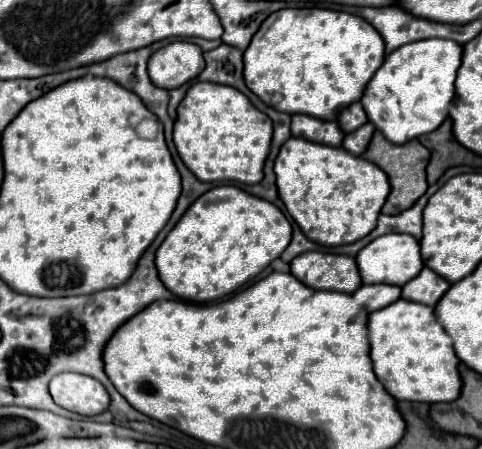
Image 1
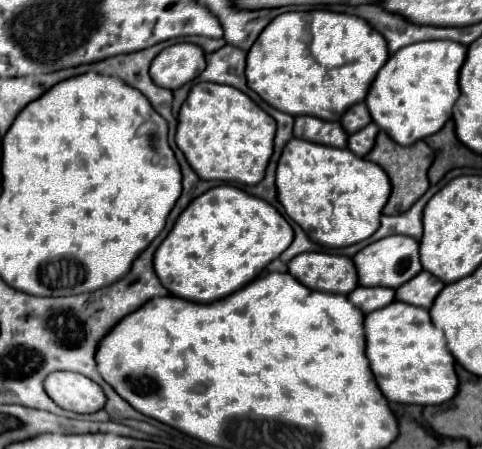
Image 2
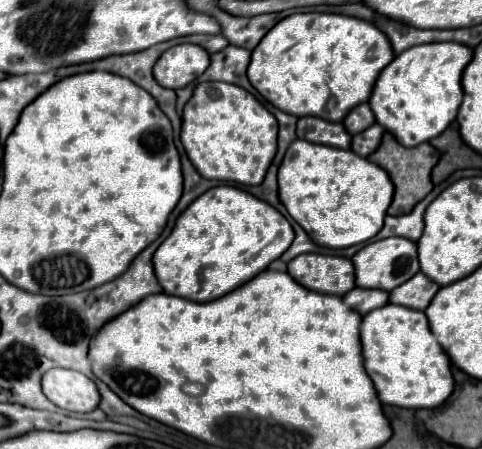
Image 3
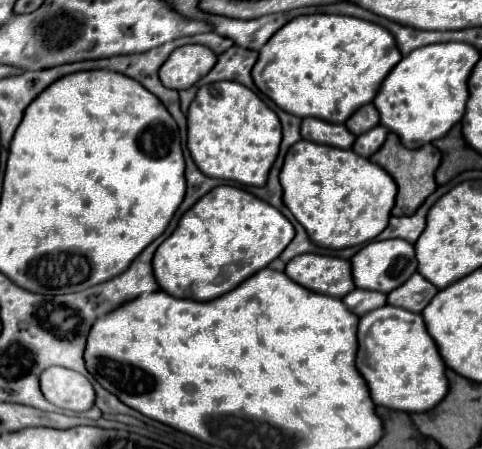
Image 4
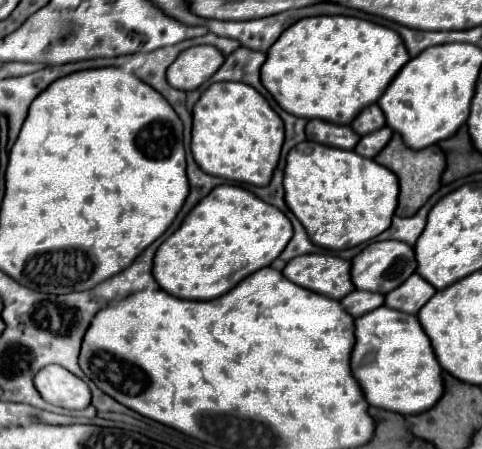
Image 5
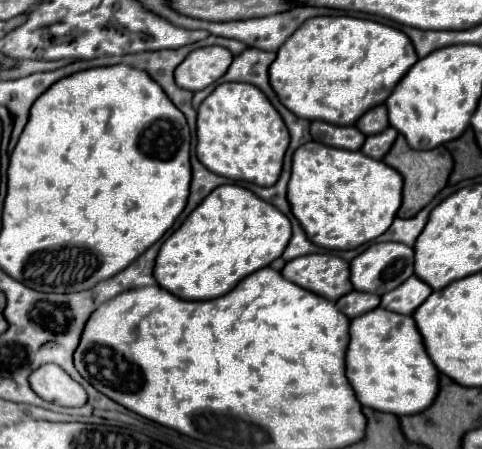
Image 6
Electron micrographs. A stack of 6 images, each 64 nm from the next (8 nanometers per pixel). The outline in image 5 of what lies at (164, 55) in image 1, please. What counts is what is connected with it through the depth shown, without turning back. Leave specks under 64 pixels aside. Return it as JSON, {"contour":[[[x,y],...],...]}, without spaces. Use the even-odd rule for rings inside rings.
{"contour":[[[192,46],[168,68],[168,82],[178,90],[196,90],[212,78],[222,64],[224,54],[216,46]]]}

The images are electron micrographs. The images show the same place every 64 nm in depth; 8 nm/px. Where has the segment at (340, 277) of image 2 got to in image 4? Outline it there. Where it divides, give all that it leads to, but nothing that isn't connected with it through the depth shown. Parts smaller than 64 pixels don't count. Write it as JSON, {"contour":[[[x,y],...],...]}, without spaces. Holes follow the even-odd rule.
{"contour":[[[322,254],[296,256],[286,264],[284,272],[296,284],[334,298],[344,298],[348,292],[356,288],[352,280],[350,262],[336,256]]]}

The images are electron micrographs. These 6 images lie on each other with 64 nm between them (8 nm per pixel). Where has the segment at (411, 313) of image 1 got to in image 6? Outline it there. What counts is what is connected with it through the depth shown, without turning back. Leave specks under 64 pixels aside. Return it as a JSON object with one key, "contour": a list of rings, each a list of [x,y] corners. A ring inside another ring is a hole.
{"contour":[[[374,308],[350,320],[346,376],[362,406],[396,416],[424,412],[438,392],[438,370],[426,354],[412,316],[400,316],[384,308]]]}

